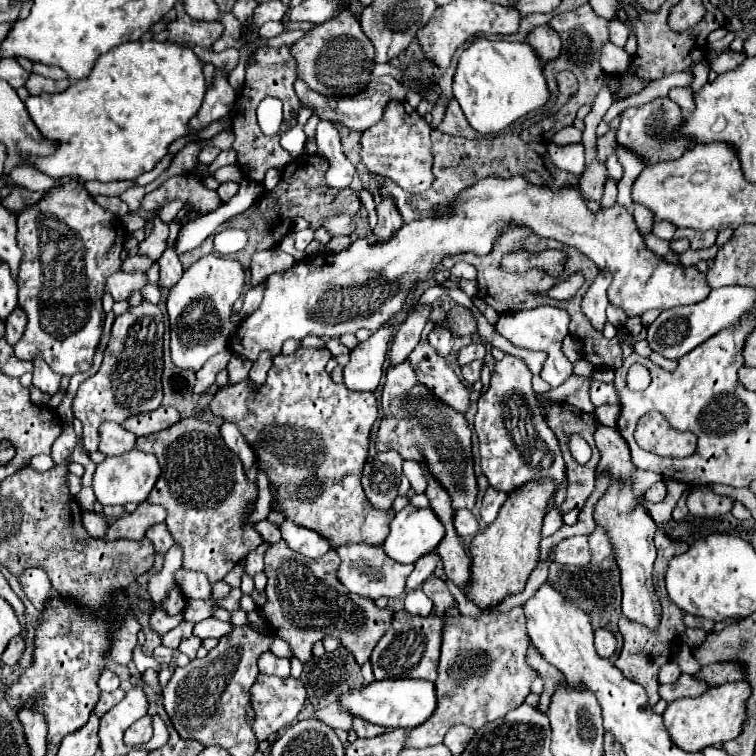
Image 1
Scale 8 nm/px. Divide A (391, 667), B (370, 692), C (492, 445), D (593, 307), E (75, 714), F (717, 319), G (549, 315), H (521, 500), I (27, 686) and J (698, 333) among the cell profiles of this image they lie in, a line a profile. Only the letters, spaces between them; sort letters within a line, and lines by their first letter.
A
B
C
D
E I
F J
G
H

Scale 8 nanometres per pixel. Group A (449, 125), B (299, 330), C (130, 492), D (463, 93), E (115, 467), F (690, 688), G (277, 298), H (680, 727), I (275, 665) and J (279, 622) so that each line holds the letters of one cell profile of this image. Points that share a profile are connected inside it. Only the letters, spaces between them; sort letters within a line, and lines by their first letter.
A
B G
C E
D
F
H
I
J

